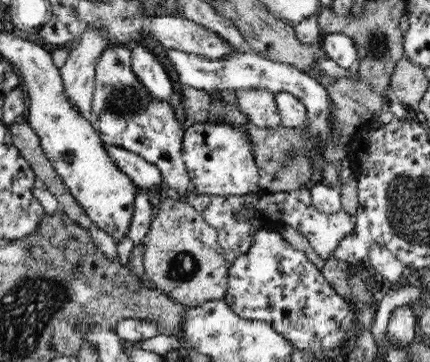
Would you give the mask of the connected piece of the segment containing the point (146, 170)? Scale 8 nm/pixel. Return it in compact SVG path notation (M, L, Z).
M105 143L104 146L113 163L125 172L134 181L135 185L144 187L149 191L155 189L155 187L161 187L161 184L164 183L160 169L140 155L121 147L110 146Z

